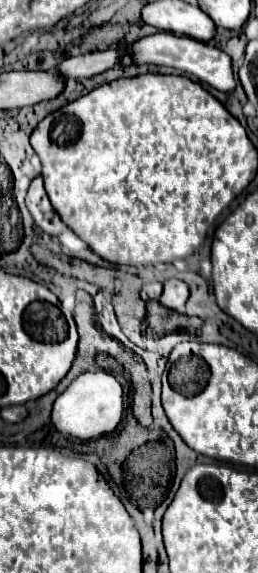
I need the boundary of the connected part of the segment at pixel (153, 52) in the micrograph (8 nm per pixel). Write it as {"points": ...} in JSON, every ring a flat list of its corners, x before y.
{"points":[[157,32,153,36,145,36,141,40,137,40,135,44,129,46,129,58,123,64,155,64,155,66,167,66,167,68,175,68,187,74,193,74,197,80,221,90,221,92,229,92,235,88,235,74,231,68,231,58,221,52,219,48,215,48,213,44,205,44,187,36,175,36,169,32]]}

